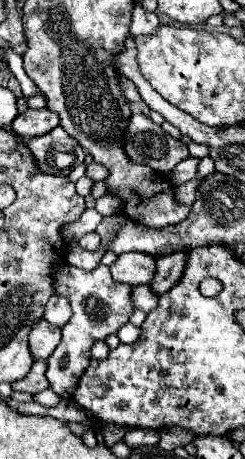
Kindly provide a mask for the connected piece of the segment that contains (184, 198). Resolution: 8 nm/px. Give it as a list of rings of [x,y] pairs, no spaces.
[[[194,178],[194,180],[186,182],[186,184],[180,184],[180,186],[174,188],[174,198],[180,200],[180,204],[188,204],[190,206],[196,200],[198,186],[200,186],[200,178]]]

